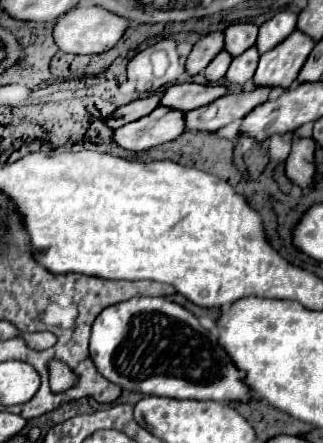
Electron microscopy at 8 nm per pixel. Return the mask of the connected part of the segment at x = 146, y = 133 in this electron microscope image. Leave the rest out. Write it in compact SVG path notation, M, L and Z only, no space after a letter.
M157 106L151 114L115 130L115 142L131 152L149 150L185 132L185 112Z

